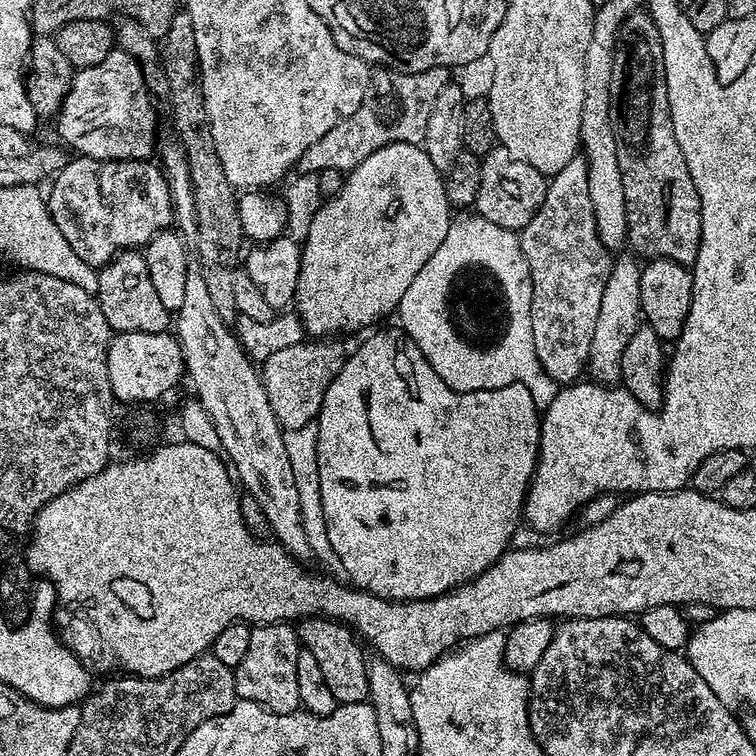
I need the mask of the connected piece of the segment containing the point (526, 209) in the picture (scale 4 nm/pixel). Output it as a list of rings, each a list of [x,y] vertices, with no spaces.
[[[492,148],[480,162],[482,178],[478,186],[478,198],[475,211],[482,218],[490,218],[490,222],[498,226],[506,226],[513,230],[525,228],[538,214],[538,206],[542,206],[542,198],[546,198],[549,177],[543,176],[534,166],[522,162],[510,155],[505,148]]]

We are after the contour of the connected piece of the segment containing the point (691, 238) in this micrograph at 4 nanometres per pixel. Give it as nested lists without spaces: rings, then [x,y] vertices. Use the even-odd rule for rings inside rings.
[[[637,10],[620,28],[620,39],[614,54],[614,78],[610,78],[610,122],[614,142],[618,146],[618,170],[622,170],[622,190],[626,194],[627,243],[637,257],[648,260],[673,260],[689,266],[695,264],[702,238],[700,199],[690,178],[686,158],[674,138],[674,122],[670,122],[670,102],[666,94],[666,70],[662,58],[662,38],[658,26],[647,11]]]

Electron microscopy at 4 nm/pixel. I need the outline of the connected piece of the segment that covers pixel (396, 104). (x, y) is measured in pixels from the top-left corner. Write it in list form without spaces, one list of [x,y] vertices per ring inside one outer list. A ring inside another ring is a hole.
[[[377,67],[371,73],[368,89],[354,114],[334,130],[326,130],[318,142],[314,142],[300,158],[300,172],[321,172],[338,170],[349,173],[356,168],[374,150],[387,144],[423,145],[426,134],[426,121],[430,119],[430,110],[438,94],[450,83],[450,72],[447,68],[431,68],[421,72],[395,72],[392,68]]]

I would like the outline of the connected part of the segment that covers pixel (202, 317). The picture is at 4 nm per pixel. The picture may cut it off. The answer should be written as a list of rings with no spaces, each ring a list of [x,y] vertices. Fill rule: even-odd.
[[[194,260],[189,261],[188,264],[185,298],[183,298],[182,306],[176,310],[174,332],[180,343],[180,349],[183,350],[185,371],[187,377],[192,380],[195,390],[193,393],[206,410],[208,417],[214,422],[218,442],[223,455],[230,461],[230,468],[235,479],[242,485],[243,491],[253,496],[262,506],[275,543],[281,544],[297,560],[311,561],[313,555],[310,550],[310,541],[306,538],[306,526],[302,526],[302,502],[298,502],[298,482],[294,482],[294,470],[286,454],[285,429],[281,428],[273,407],[270,406],[259,369],[245,354],[233,329],[219,317],[218,310],[212,304],[203,269]]]

